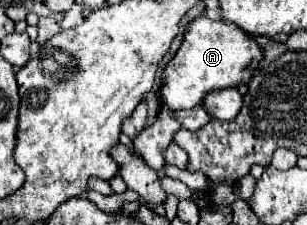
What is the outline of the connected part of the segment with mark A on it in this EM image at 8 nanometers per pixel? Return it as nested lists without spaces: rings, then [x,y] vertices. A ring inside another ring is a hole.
[[[202,16],[188,24],[182,46],[162,74],[162,108],[168,108],[172,112],[192,108],[198,106],[212,90],[238,88],[240,84],[248,84],[262,58],[264,50],[258,46],[254,36],[238,30],[238,26],[234,26],[232,22],[210,20]]]

